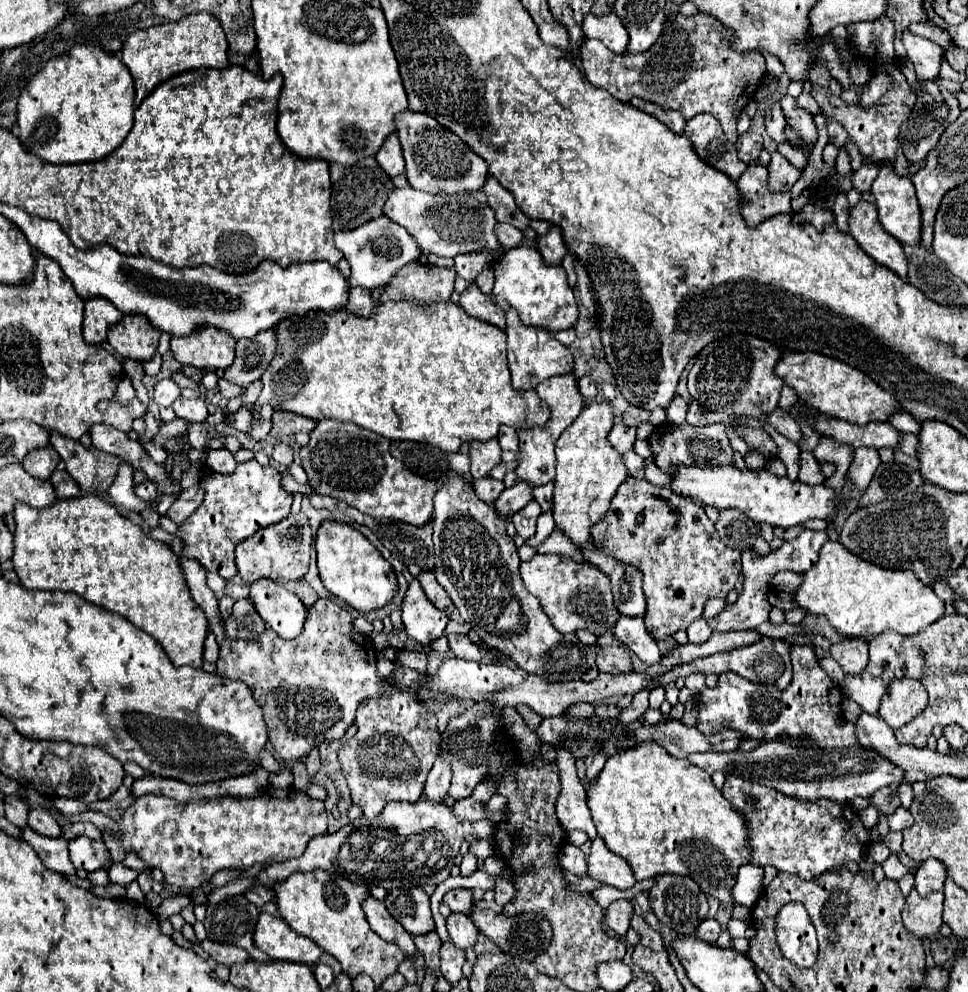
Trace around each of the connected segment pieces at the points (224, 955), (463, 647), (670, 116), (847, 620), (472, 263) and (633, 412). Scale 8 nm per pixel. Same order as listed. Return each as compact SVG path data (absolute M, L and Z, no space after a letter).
M204 939L200 945L216 963L222 963L222 965L228 965L228 967L232 967L234 963L250 961L250 955L244 949L234 947L234 945L220 945L220 943L214 943L214 941L208 941L208 939Z
M446 635L450 641L450 649L458 659L468 659L476 663L498 663L498 655L490 649L478 647L474 641L470 641L468 635Z
M636 97L630 101L630 105L644 111L644 113L648 113L648 115L652 115L652 117L656 117L658 121L662 121L674 133L682 133L682 129L684 129L686 119L678 111L664 109L664 107L658 107L654 103L648 103L648 101L642 101L642 99L636 99Z
M826 541L820 549L818 563L810 571L802 573L802 583L794 591L794 603L800 609L804 609L808 615L822 615L824 619L828 619L832 629L836 629L840 635L864 637L864 639L868 639L870 635L878 635L884 629L892 629L900 635L916 635L916 633L920 633L920 629L928 627L930 623L940 619L944 613L944 601L940 601L928 585L918 581L914 573L876 567L876 565L856 557L848 549L844 549L838 541L836 543Z
M468 253L468 255L456 255L454 257L454 261L456 261L454 269L456 269L456 273L462 279L466 279L468 283L472 283L478 277L478 273L482 271L482 267L486 267L498 255L500 253Z
M628 407L624 413L624 423L630 427L636 427L640 423L648 422L651 416L650 411L646 409L638 409L638 407Z

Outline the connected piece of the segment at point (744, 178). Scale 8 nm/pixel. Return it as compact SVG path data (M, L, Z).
M750 161L746 171L740 175L738 189L744 195L742 215L748 225L758 225L772 215L788 213L790 191L770 191L768 189L768 165L760 161Z

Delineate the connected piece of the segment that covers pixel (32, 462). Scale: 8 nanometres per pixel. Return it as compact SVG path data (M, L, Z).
M46 447L46 449L38 449L32 451L24 461L22 467L26 469L26 473L30 473L36 479L50 479L52 471L56 469L60 461L60 455L54 451L54 447Z

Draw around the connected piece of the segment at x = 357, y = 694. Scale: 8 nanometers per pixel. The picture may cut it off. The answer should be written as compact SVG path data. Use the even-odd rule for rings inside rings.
M180 557L184 577L194 601L208 619L208 629L220 645L218 675L244 681L264 711L268 737L276 749L276 759L296 761L306 757L322 741L340 739L354 723L358 705L364 699L378 697L386 683L376 677L376 651L368 635L352 629L354 617L332 599L318 599L310 611L304 631L294 641L284 641L272 629L248 641L232 641L224 633L224 619L218 611L218 599L206 585L206 571L194 559Z

